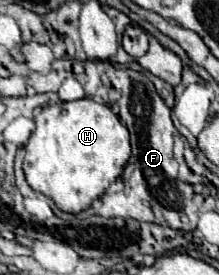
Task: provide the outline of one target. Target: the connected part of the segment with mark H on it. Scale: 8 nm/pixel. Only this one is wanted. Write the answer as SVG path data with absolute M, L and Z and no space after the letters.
M90 98L46 106L34 122L36 130L24 148L24 174L30 188L52 198L62 212L78 214L90 208L122 174L130 158L126 126L110 106Z

